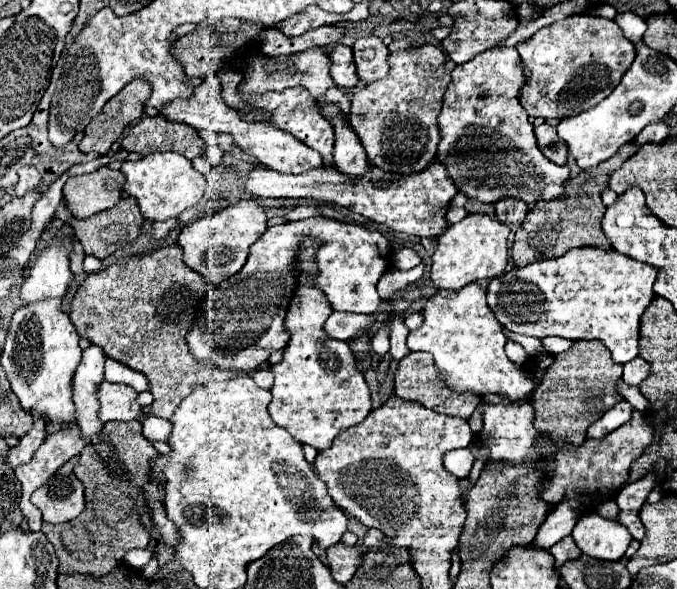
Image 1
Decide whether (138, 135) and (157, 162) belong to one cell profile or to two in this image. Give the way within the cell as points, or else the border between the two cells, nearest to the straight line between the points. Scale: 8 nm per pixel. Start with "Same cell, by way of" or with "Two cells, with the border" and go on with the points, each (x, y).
Two cells, with the border (138, 157), (146, 156), (152, 153), (174, 152), (179, 153), (180, 155), (186, 157), (186, 159), (191, 160)

